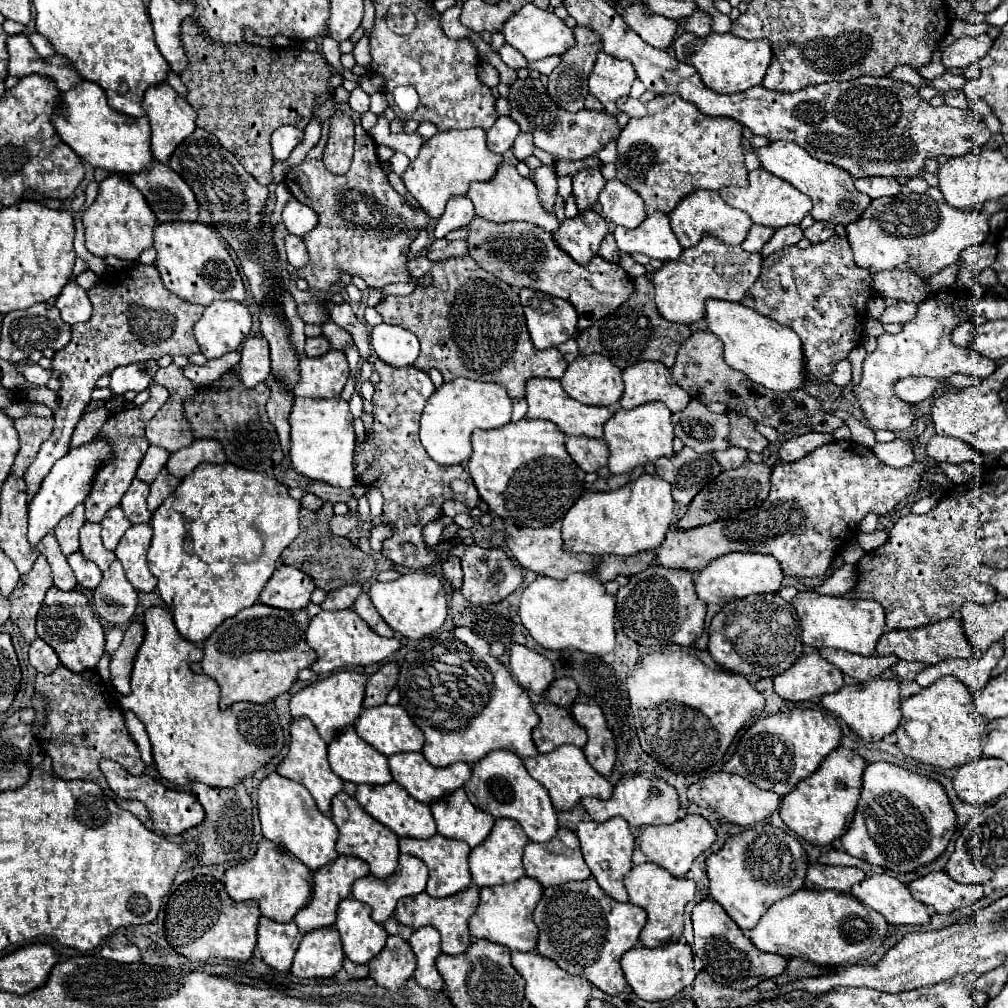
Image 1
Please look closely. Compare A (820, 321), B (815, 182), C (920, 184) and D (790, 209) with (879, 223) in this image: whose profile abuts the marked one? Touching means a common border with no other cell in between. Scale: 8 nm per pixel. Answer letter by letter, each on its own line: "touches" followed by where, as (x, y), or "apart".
A: touches (853, 258)
B: touches (860, 215)
C: touches (915, 192)
D: apart

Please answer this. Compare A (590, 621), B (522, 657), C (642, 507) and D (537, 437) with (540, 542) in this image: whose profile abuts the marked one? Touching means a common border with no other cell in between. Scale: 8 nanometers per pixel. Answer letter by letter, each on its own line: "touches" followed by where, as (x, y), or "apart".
A: touches (564, 577)
B: apart
C: touches (574, 551)
D: touches (536, 528)

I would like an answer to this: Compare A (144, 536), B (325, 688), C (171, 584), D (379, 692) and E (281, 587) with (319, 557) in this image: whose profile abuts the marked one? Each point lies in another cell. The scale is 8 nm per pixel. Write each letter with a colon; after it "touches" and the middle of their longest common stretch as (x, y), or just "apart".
A: apart
B: apart
C: touches (295, 538)
D: apart
E: touches (301, 571)

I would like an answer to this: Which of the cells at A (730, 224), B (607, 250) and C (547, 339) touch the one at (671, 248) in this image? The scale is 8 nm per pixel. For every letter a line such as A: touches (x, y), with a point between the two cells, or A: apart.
A: touches (674, 233)
B: touches (615, 242)
C: apart

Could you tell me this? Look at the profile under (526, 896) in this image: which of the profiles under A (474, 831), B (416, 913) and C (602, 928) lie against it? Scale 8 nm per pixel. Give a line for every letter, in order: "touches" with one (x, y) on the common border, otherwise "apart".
A: apart
B: touches (472, 914)
C: touches (534, 921)

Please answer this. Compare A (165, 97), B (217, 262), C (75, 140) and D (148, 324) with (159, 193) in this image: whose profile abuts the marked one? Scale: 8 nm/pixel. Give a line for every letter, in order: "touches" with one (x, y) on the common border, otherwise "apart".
A: touches (160, 161)
B: touches (178, 220)
C: touches (143, 171)
D: apart

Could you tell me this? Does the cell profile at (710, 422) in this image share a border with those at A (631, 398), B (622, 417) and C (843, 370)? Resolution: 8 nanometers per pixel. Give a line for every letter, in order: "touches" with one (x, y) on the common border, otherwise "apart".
A: touches (682, 409)
B: touches (671, 424)
C: apart

